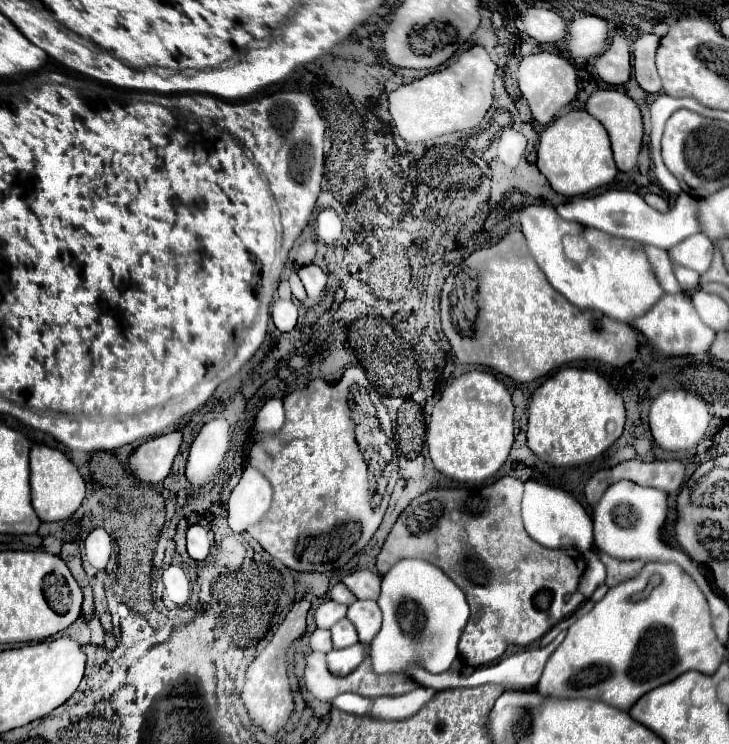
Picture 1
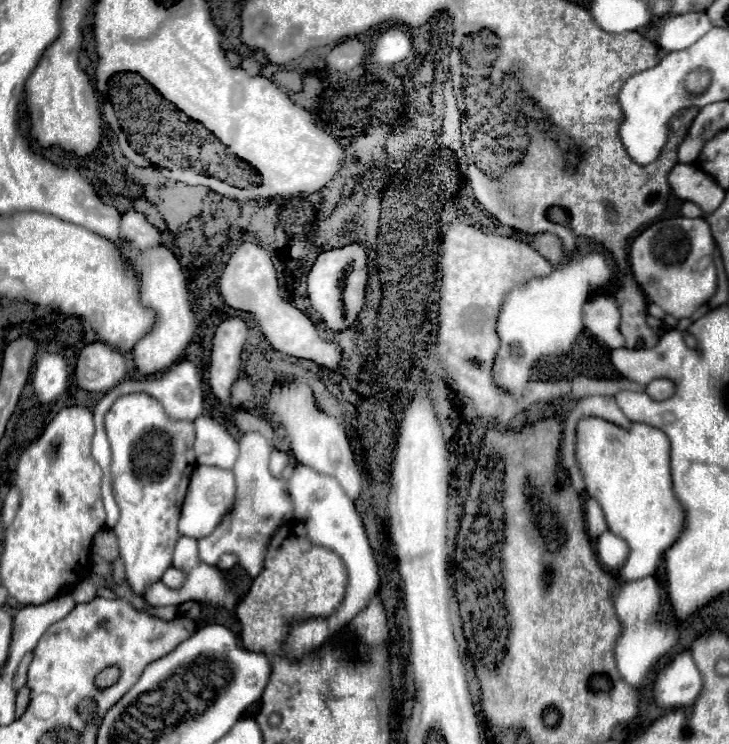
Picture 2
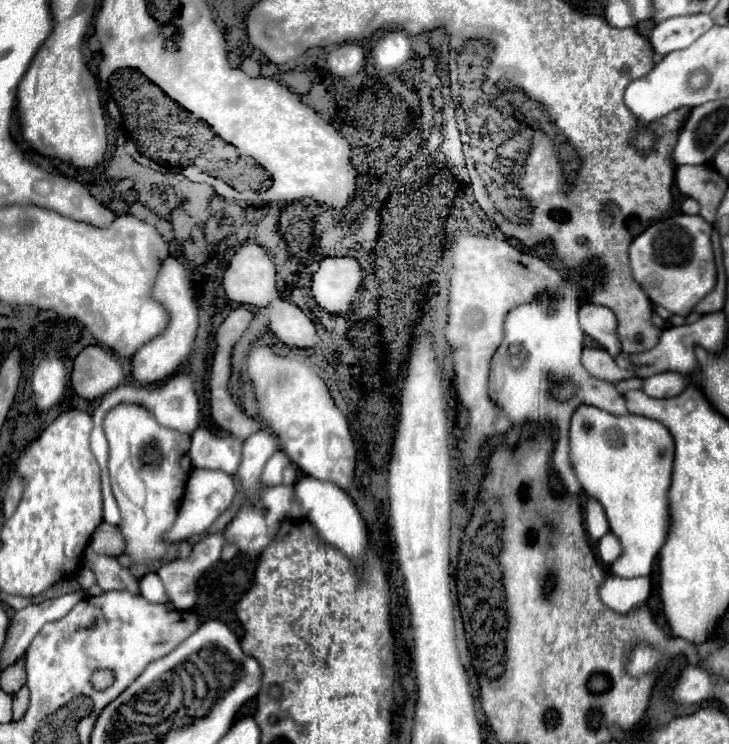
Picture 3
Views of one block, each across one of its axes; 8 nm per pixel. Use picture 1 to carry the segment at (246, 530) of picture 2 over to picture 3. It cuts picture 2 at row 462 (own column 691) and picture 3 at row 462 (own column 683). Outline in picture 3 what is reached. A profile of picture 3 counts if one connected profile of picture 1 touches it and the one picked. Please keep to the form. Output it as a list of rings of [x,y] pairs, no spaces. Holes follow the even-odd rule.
[[[256,432],[246,438],[244,448],[242,448],[242,464],[236,472],[240,476],[240,482],[246,494],[256,488],[262,466],[278,450],[280,450],[278,440],[270,432]]]

